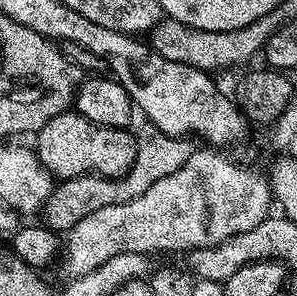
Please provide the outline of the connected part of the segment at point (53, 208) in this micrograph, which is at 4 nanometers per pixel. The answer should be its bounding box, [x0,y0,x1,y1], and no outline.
[42,124,189,231]

